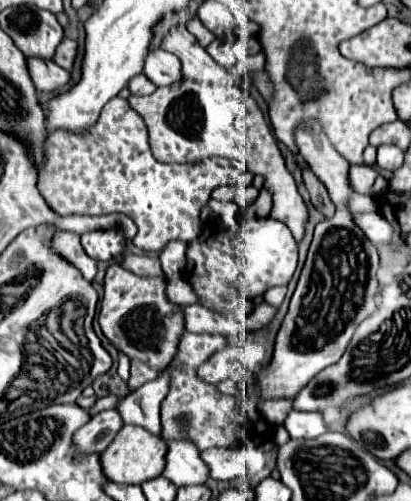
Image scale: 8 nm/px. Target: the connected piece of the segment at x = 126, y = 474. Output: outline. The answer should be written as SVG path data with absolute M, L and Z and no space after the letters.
M124 425L114 437L114 441L104 449L104 453L100 455L100 461L110 481L124 483L124 485L142 485L148 479L162 475L166 453L168 453L168 445L164 439L160 439L158 435L152 435L150 431L144 431L142 427Z

